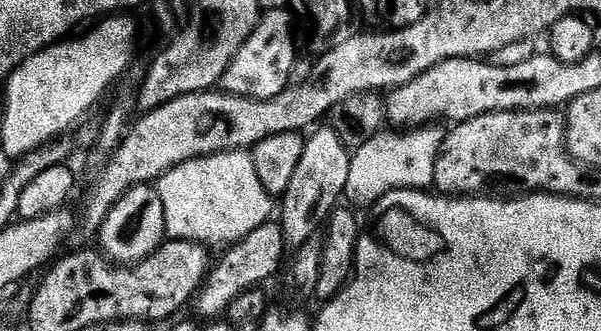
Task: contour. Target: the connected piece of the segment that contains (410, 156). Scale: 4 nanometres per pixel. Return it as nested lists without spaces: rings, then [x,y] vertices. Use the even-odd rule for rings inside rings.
[[[431,124],[425,128],[411,129],[406,133],[383,132],[368,140],[368,144],[353,151],[350,155],[345,193],[348,202],[350,198],[349,205],[354,208],[370,208],[385,194],[391,194],[394,190],[426,190],[433,187],[436,156],[447,136],[445,129],[437,130],[438,128],[437,125]]]

